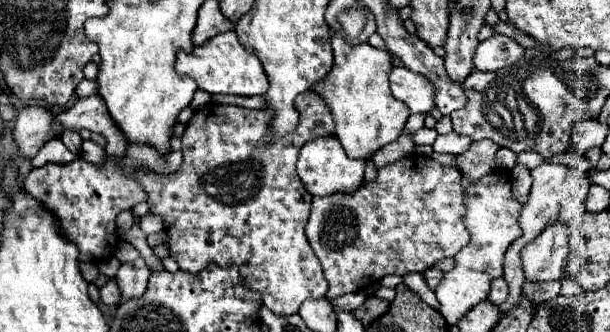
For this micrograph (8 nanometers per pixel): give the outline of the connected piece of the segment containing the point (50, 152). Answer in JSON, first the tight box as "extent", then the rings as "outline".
{"extent":[32,137,76,167],"outline":[[[56,137],[56,139],[50,139],[48,143],[42,145],[42,149],[38,151],[38,155],[32,159],[32,167],[42,167],[46,163],[70,163],[74,161],[76,155],[70,153],[66,149],[66,145]]]}

